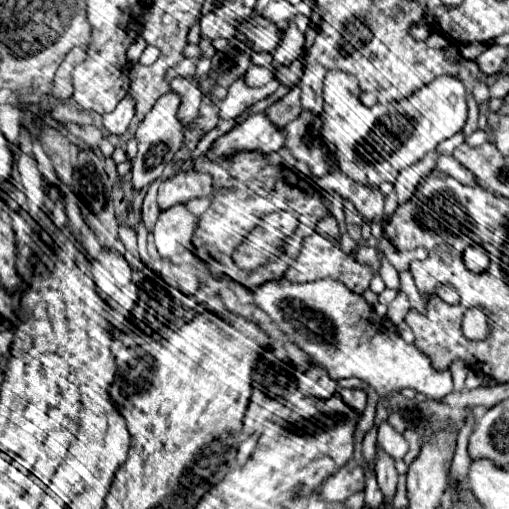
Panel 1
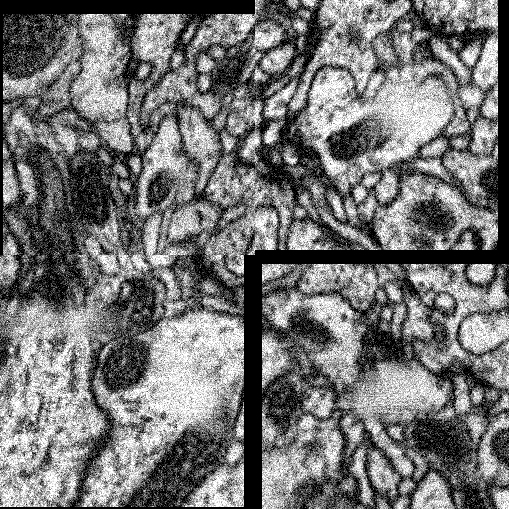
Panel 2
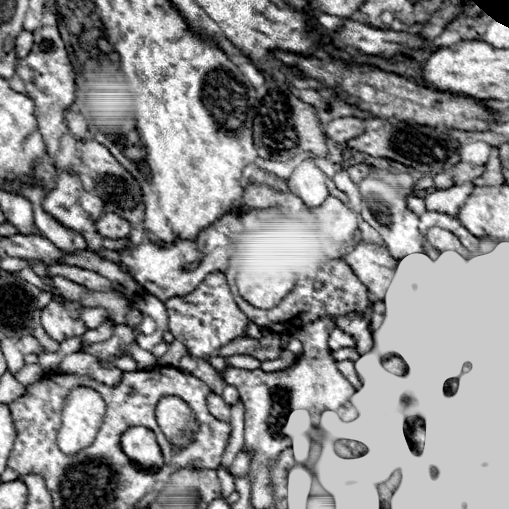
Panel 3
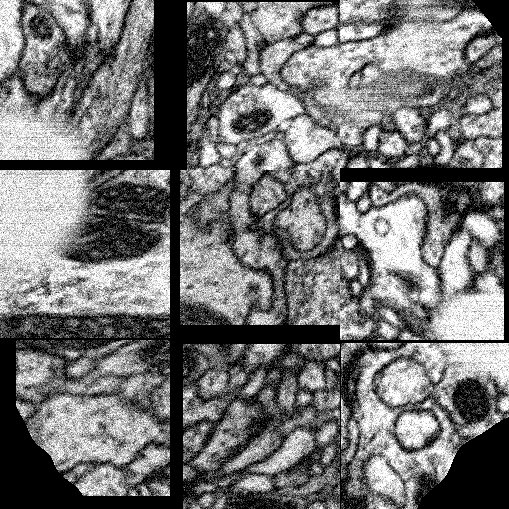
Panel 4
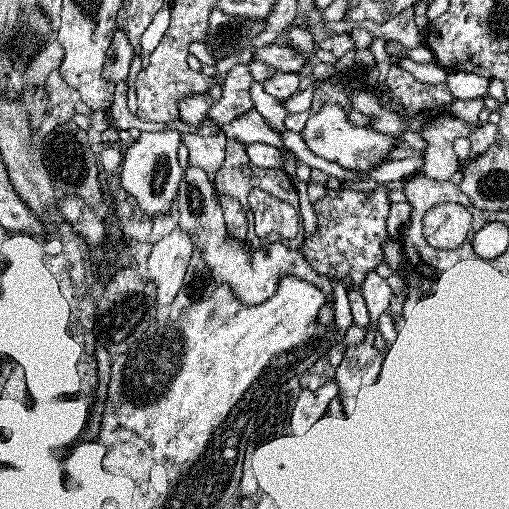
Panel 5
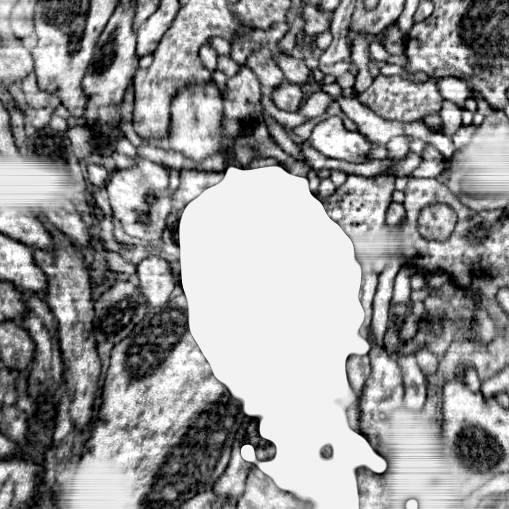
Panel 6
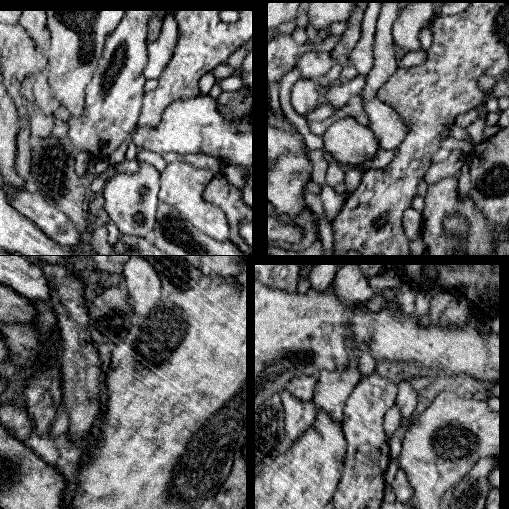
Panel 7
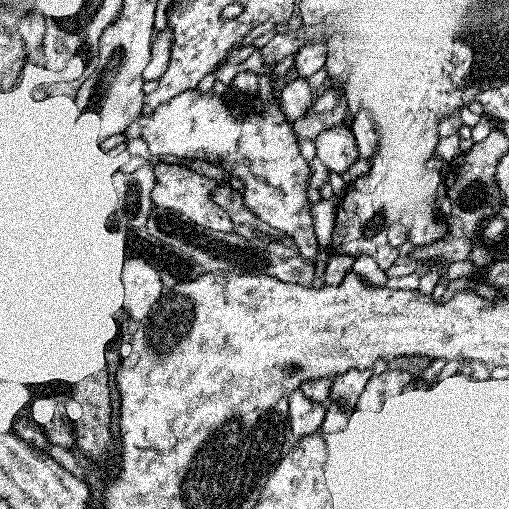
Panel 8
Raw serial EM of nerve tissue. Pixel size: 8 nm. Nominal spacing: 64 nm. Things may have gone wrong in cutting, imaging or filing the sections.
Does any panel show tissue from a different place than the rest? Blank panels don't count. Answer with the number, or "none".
none

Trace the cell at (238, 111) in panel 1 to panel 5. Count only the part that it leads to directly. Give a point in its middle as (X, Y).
(237, 100)

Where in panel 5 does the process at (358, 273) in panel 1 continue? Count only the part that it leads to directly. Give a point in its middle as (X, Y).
(350, 221)

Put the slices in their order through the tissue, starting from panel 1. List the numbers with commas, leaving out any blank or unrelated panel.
1, 2, 3, 4, 5, 6, 7, 8

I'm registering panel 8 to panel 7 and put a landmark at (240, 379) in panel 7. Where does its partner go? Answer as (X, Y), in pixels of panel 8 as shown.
(249, 384)

